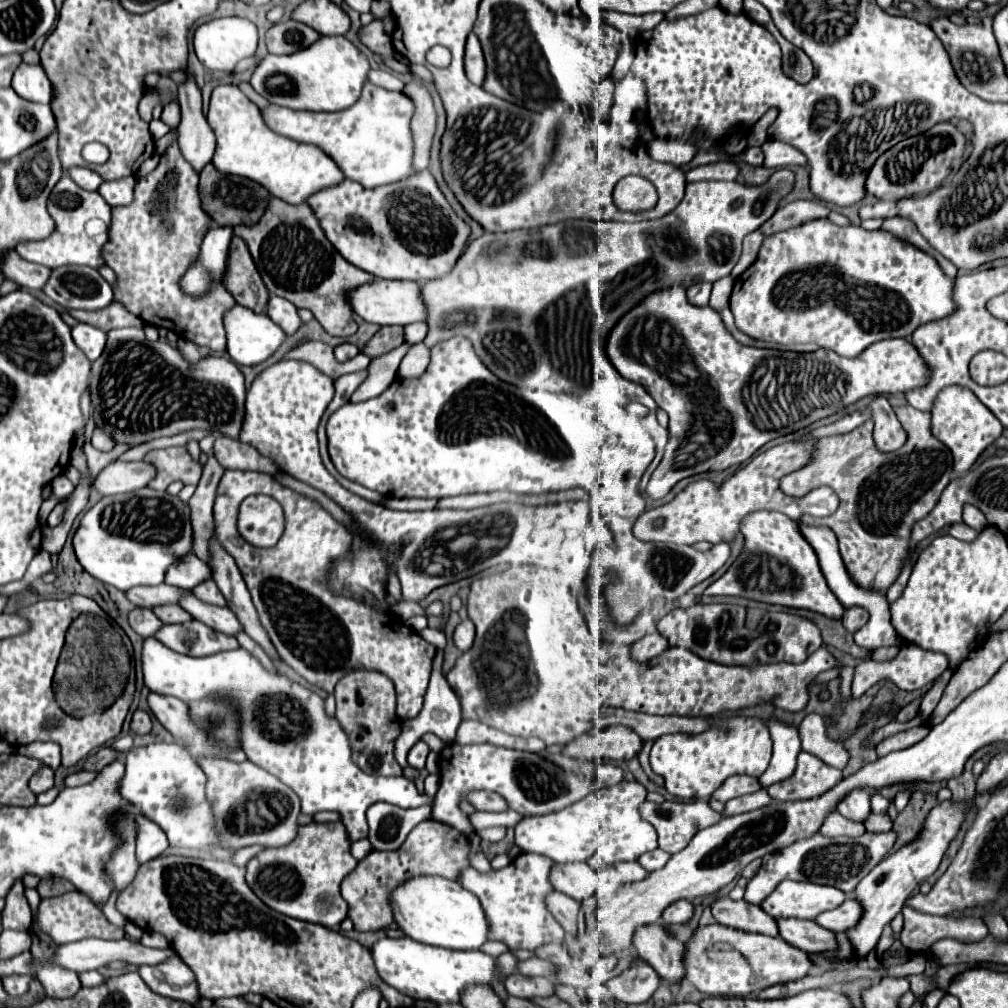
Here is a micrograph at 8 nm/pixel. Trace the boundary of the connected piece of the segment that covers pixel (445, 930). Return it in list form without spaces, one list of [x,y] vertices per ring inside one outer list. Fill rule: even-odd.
[[[418,875],[416,879],[404,881],[390,893],[390,903],[394,911],[396,925],[412,939],[446,947],[446,949],[478,949],[488,941],[488,921],[476,899],[476,895],[468,893],[458,881],[450,881],[434,875]]]

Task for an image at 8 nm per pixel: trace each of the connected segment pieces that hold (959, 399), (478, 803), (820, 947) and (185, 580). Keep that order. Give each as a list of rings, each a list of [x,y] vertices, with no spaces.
[[[956,385],[946,387],[936,397],[936,403],[934,403],[930,415],[932,415],[932,421],[930,421],[932,435],[952,451],[956,473],[968,471],[972,467],[972,463],[980,457],[980,453],[990,443],[994,443],[1004,429],[1000,425],[1000,421],[986,409],[986,406],[972,395],[972,391],[968,391],[964,387],[956,387]]]
[[[468,791],[464,797],[476,811],[506,811],[506,801],[492,791]]]
[[[776,919],[780,927],[780,937],[796,949],[808,953],[824,953],[836,949],[834,933],[806,919]]]
[[[192,553],[192,555],[184,555],[184,559],[180,563],[174,563],[172,567],[168,567],[166,583],[190,591],[198,583],[202,583],[202,581],[206,581],[210,577],[212,577],[210,567]]]

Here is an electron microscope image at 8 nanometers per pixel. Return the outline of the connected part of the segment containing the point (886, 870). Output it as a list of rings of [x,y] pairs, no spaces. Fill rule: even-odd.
[[[944,801],[938,807],[934,807],[926,819],[924,831],[918,835],[916,841],[912,841],[910,845],[902,847],[900,851],[888,855],[886,859],[882,859],[880,865],[876,865],[856,887],[854,897],[856,901],[864,907],[864,915],[860,915],[860,923],[852,929],[846,931],[848,941],[852,945],[854,951],[854,959],[860,961],[864,959],[878,943],[882,929],[902,911],[904,901],[910,897],[910,893],[924,881],[928,879],[936,867],[940,865],[942,855],[946,853],[950,841],[956,837],[960,823],[964,821],[964,813],[968,811],[968,807],[956,807],[952,801]]]

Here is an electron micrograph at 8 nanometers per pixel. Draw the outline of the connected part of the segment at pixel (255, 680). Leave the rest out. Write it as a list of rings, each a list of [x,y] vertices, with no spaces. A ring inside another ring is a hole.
[[[144,639],[142,645],[142,673],[144,673],[144,685],[150,691],[178,697],[186,703],[204,699],[208,695],[220,695],[230,697],[232,703],[238,707],[240,715],[240,733],[242,733],[242,749],[246,757],[260,765],[262,769],[276,775],[282,783],[286,783],[302,801],[302,811],[308,815],[314,815],[318,811],[334,811],[340,815],[350,841],[364,839],[368,835],[368,823],[366,823],[366,809],[378,801],[394,803],[398,807],[410,809],[420,805],[432,805],[432,797],[422,795],[416,791],[414,783],[406,777],[374,777],[360,771],[352,759],[350,759],[350,743],[348,735],[340,727],[340,723],[334,717],[328,717],[324,713],[324,699],[316,693],[308,691],[306,687],[290,681],[284,675],[272,675],[268,673],[248,651],[242,647],[236,651],[224,651],[216,653],[212,657],[188,657],[170,651],[166,645],[162,645],[158,639]]]

